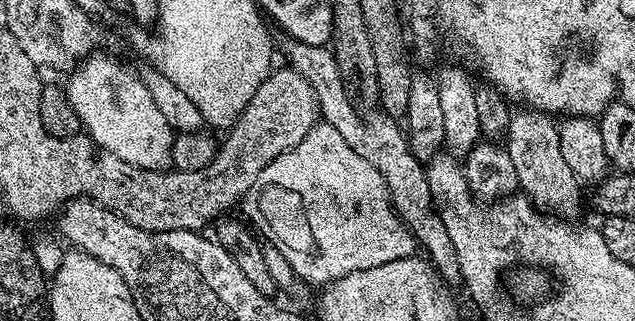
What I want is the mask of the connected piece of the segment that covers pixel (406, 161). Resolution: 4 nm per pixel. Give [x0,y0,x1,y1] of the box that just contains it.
[286,42,461,277]

